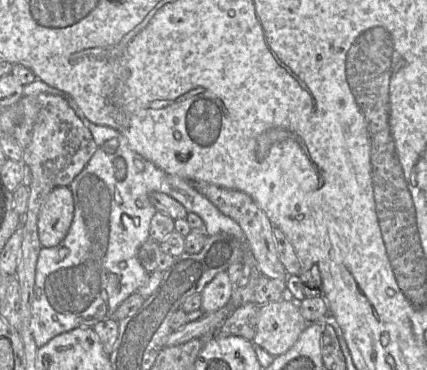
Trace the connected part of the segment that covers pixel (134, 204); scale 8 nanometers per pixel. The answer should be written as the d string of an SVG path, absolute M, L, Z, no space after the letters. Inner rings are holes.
M38 78L23 87L23 96L40 93L66 100L91 132L97 149L69 185L74 200L74 216L67 235L57 246L42 246L37 258L30 329L38 348L61 333L78 327L93 327L112 318L119 304L144 283L148 272L137 254L149 238L151 219L157 212L149 200L152 192L165 193L181 203L188 213L197 214L203 220L208 236L219 232L232 235L245 245L245 259L253 256L241 227L200 194L191 182L168 174L145 160L131 149L126 137L117 130L88 120L67 92ZM114 138L119 141L119 146L113 154L108 154L103 149L104 143ZM118 157L126 162L126 176L120 181L115 177L114 167L114 160Z

